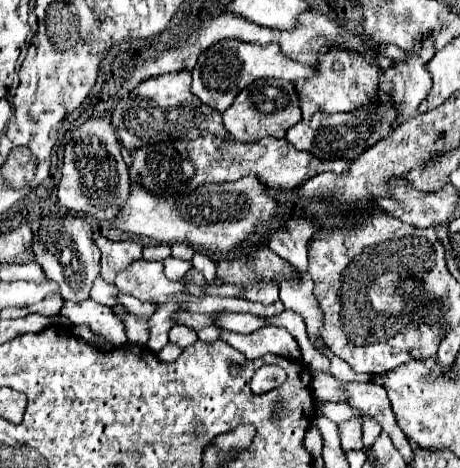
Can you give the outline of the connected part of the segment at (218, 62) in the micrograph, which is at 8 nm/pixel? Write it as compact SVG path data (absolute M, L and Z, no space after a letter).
M221 40L209 50L205 50L193 68L193 84L191 92L207 106L223 112L233 104L233 98L239 90L249 86L261 78L281 78L281 80L305 80L317 74L315 66L305 66L297 60L287 58L281 48L273 44L255 44L255 42L241 42L241 40Z

